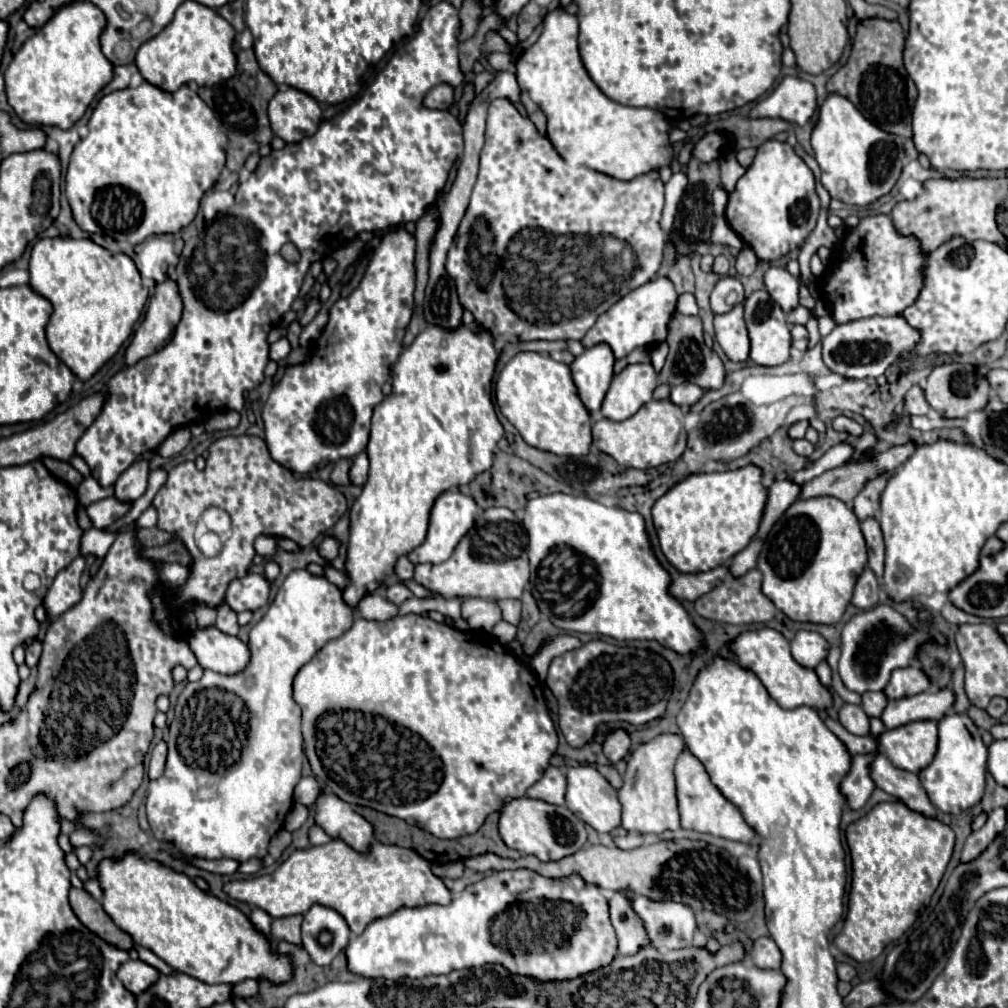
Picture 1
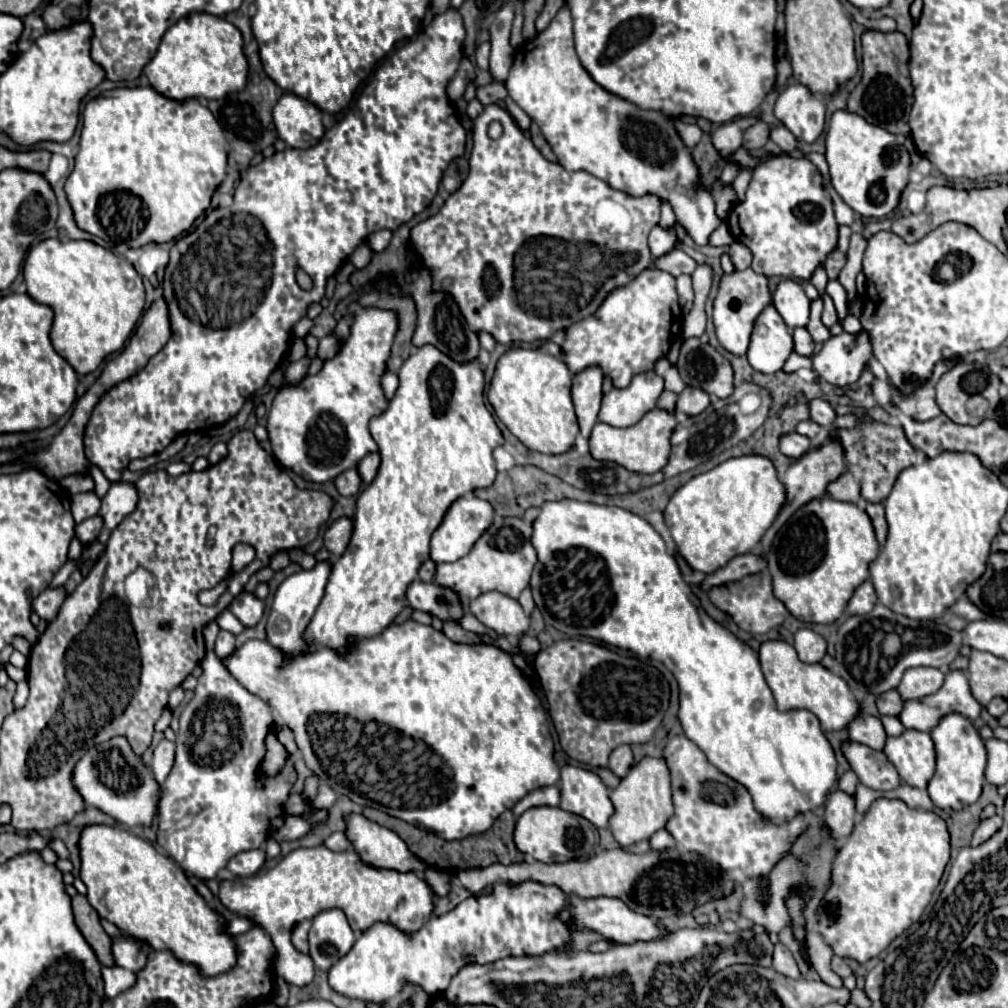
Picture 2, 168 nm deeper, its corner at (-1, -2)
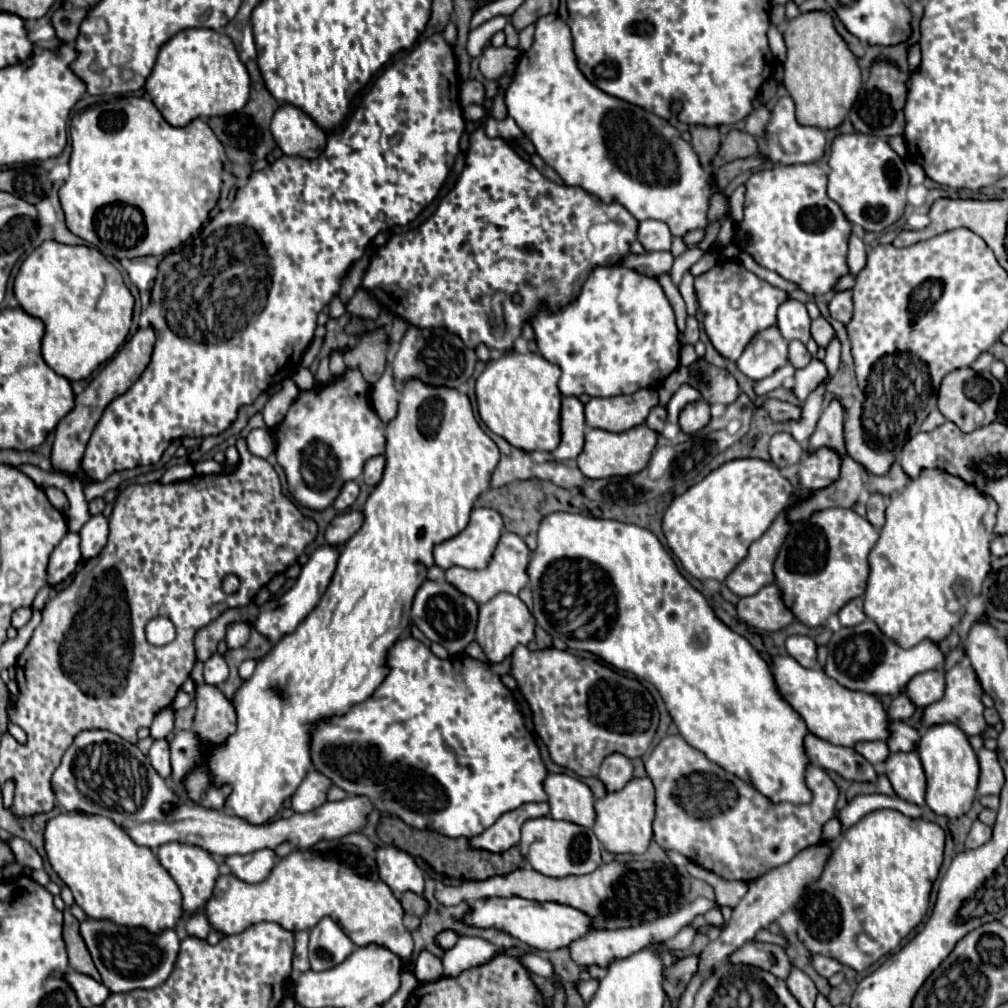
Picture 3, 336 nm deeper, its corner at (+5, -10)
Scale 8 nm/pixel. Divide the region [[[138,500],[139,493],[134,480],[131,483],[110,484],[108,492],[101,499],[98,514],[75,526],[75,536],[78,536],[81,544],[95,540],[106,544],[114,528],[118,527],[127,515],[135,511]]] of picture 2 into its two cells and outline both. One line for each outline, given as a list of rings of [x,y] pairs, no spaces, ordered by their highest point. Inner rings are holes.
[[[134,480],[131,483],[115,482],[110,484],[108,492],[101,499],[100,511],[97,514],[103,520],[103,528],[97,538],[99,542],[105,544],[108,542],[114,528],[118,527],[127,515],[135,511],[138,500],[139,493]]]
[[[96,514],[75,526],[75,536],[78,536],[79,542],[81,542],[81,544],[87,544],[91,541],[97,540],[99,532],[102,531],[102,528],[102,517]]]

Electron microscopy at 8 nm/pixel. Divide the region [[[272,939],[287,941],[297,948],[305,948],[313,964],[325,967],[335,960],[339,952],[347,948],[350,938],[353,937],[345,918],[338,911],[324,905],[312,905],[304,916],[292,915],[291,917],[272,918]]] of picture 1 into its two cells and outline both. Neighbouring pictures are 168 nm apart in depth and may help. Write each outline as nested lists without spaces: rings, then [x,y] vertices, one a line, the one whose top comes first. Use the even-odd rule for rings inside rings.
[[[312,905],[304,913],[301,928],[302,948],[319,967],[331,964],[353,937],[345,918],[324,905]]]
[[[301,915],[272,918],[272,939],[287,941],[287,943],[296,945],[297,948],[302,948],[302,921]]]

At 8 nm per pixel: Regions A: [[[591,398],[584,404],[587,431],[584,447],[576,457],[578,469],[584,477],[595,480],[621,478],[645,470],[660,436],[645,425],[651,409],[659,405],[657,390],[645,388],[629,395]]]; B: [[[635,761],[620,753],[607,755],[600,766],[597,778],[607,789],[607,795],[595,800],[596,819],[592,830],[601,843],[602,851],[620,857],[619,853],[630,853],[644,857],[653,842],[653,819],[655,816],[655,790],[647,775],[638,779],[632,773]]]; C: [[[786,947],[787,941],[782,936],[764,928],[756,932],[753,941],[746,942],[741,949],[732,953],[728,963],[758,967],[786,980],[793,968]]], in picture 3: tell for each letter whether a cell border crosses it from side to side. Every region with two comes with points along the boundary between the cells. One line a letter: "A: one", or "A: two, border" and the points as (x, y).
A: two, border (644, 424), (638, 424), (619, 432), (597, 427), (587, 428)
B: two, border (634, 775), (622, 788), (607, 793)
C: two, border (752, 941), (774, 942), (785, 947)

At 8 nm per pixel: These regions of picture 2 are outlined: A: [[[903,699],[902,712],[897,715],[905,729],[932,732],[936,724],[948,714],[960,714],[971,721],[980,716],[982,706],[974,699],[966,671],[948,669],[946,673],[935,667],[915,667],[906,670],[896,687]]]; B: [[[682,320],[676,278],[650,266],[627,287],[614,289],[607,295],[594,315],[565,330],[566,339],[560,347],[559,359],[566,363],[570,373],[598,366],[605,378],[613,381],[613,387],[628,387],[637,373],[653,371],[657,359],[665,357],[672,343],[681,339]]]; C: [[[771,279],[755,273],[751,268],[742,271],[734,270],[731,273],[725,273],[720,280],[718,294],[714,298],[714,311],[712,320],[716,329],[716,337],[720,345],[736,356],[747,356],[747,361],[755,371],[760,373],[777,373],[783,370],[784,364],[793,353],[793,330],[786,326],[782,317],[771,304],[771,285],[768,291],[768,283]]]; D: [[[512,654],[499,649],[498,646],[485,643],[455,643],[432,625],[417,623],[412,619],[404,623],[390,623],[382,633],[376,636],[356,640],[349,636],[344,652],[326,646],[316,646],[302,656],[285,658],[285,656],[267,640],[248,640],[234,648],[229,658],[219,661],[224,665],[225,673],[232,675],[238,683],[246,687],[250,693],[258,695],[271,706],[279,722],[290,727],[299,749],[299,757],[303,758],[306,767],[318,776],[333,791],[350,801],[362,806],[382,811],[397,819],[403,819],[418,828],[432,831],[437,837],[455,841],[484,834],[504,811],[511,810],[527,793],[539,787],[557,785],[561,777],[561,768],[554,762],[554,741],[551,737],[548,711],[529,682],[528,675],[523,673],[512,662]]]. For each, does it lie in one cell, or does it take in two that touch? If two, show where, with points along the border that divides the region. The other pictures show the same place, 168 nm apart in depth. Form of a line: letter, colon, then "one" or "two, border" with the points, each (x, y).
A: two, border (945, 673), (942, 684), (932, 694), (908, 699), (903, 702)
B: one
C: two, border (770, 304), (754, 319), (746, 351), (747, 355)
D: one

